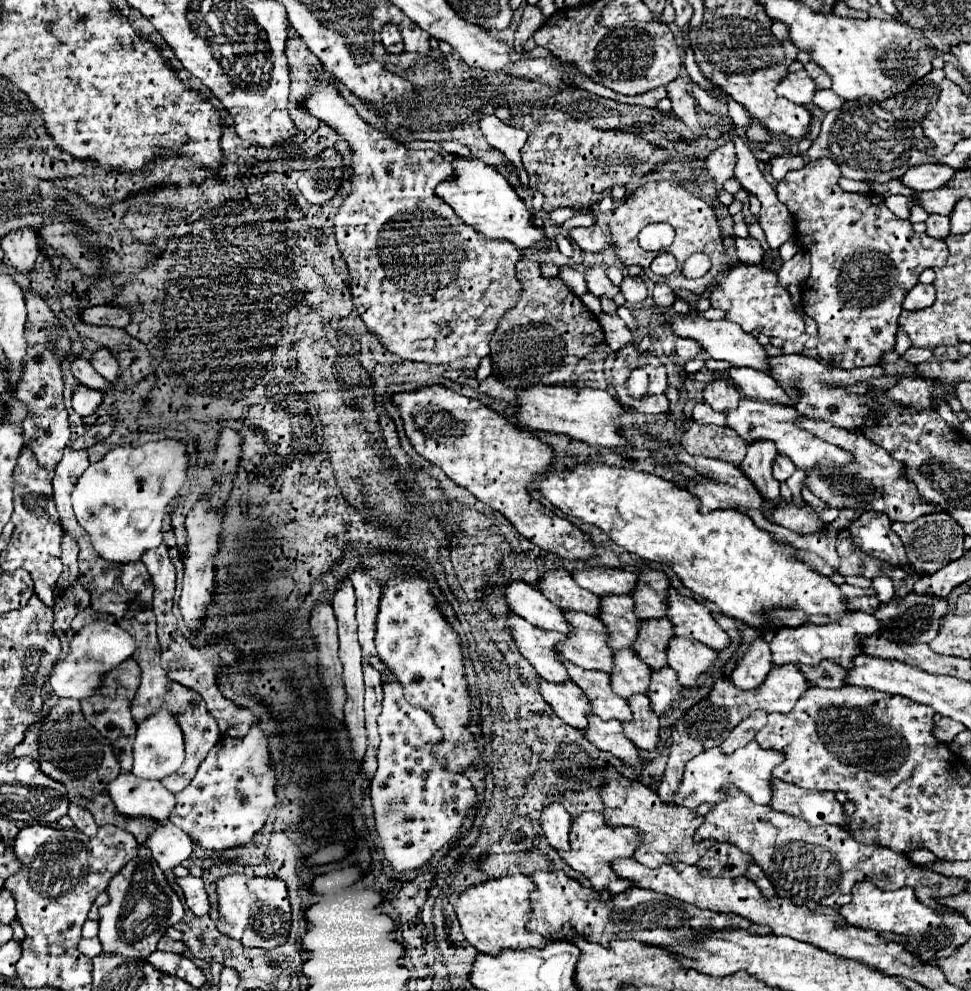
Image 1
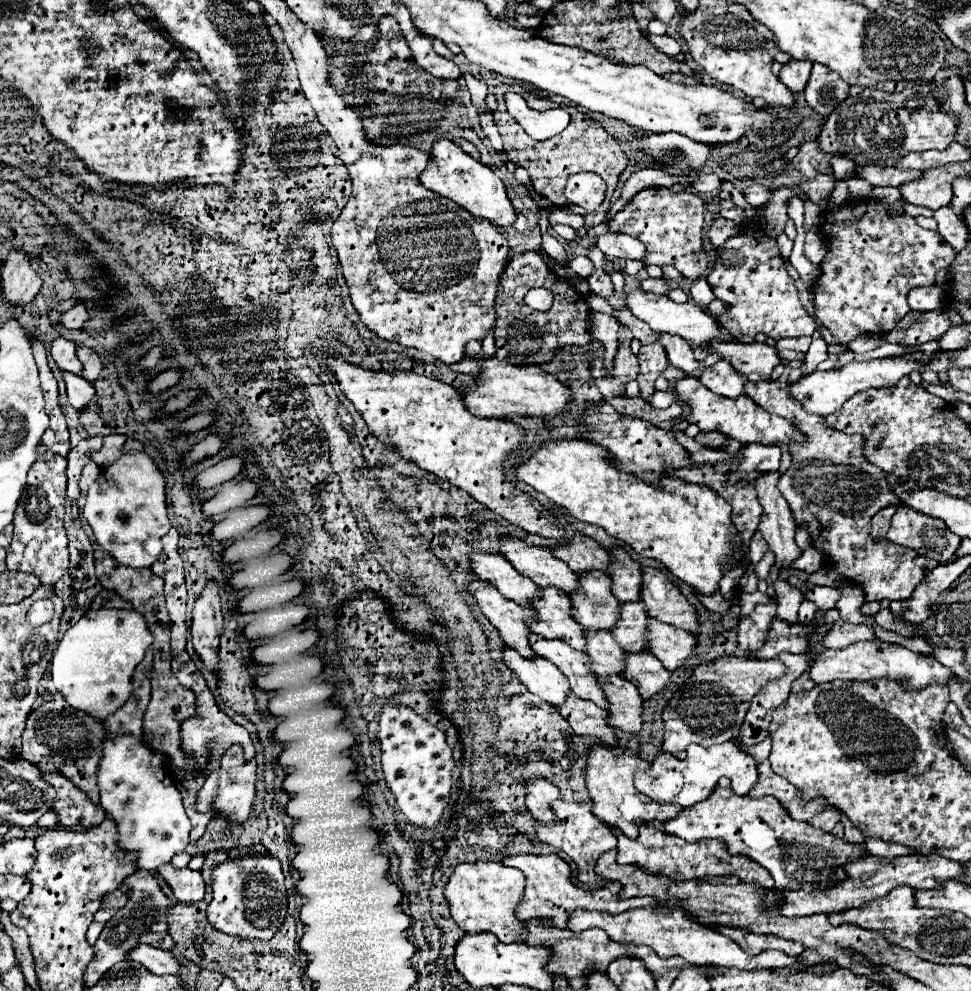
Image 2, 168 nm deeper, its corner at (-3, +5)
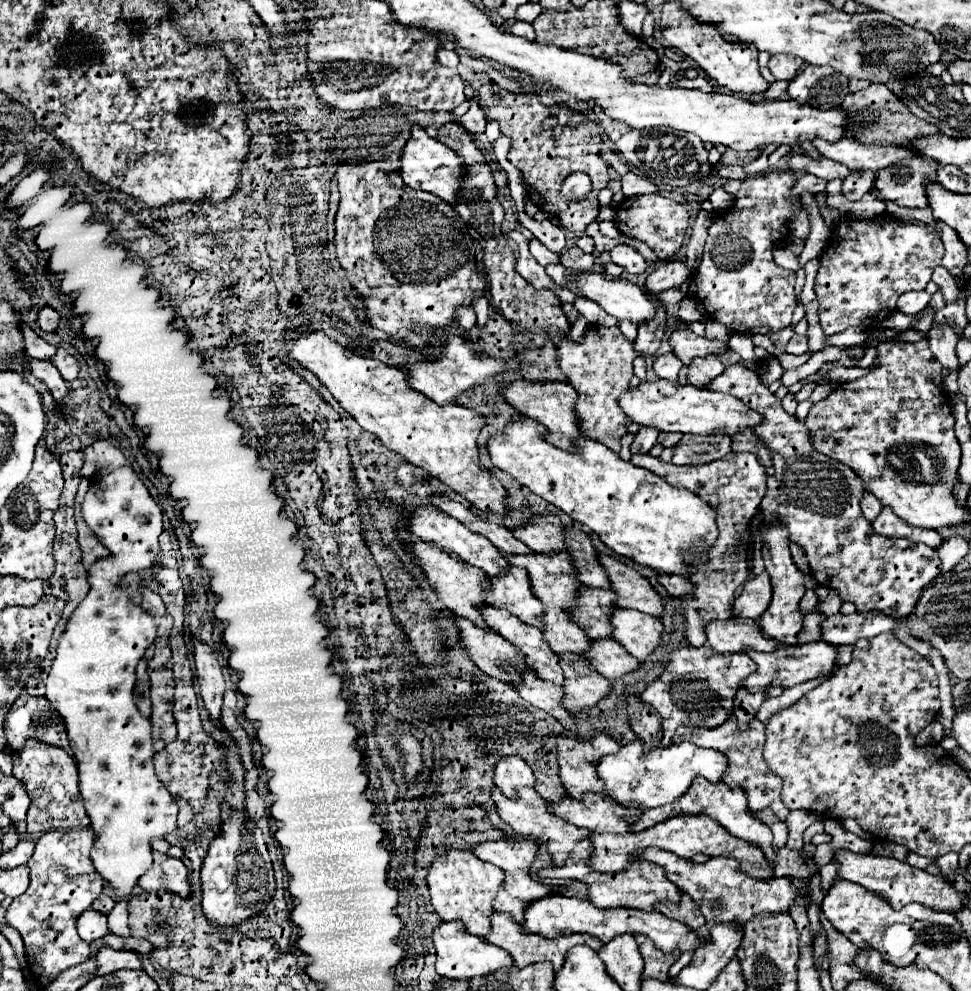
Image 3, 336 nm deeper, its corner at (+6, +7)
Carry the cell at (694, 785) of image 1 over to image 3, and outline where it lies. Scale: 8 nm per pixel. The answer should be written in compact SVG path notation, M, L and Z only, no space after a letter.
M635 740L619 748L619 752L607 754L597 762L597 776L605 784L605 794L629 808L657 808L675 802L687 792L695 776L703 776L711 782L719 782L727 768L727 758L717 750L705 750L691 742L681 742L669 748L657 748L649 754L641 752L641 742Z

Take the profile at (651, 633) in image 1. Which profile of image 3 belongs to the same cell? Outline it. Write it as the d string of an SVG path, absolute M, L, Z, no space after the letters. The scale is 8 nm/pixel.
M583 586L583 592L579 592L579 600L575 600L575 608L567 612L579 628L587 632L593 640L609 638L611 636L611 624L609 618L613 614L613 598L615 592L609 588L587 588Z

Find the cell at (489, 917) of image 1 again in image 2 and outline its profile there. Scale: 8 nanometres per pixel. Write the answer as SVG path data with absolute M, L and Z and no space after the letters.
M474 862L474 864L460 864L456 872L450 876L446 884L446 900L450 906L450 914L456 924L466 934L478 932L492 932L498 936L500 942L522 942L526 926L520 918L516 918L516 906L524 898L524 874L520 870L498 864L498 862Z

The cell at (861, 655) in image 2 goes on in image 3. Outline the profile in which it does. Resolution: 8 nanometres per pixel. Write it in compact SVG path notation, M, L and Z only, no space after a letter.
M817 640L815 644L801 644L801 646L789 646L785 642L779 642L779 648L775 648L775 652L757 652L755 648L747 648L747 656L751 656L751 660L755 660L755 664L757 664L755 674L747 676L747 680L743 680L743 684L741 684L749 692L759 692L769 686L791 688L791 686L803 684L807 680L813 680L819 674L829 674L837 668L835 666L837 646L827 644L823 640Z

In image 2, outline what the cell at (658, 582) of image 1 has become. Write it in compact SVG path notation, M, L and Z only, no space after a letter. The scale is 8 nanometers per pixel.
M612 548L612 564L608 568L608 576L612 578L612 592L620 602L640 600L642 586L642 566L632 560L630 554L622 548Z

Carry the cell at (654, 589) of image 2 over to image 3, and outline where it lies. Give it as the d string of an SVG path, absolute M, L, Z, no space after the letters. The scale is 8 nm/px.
M601 552L597 558L601 566L607 570L611 590L617 596L613 602L619 608L633 608L633 610L651 614L655 618L663 614L663 600L653 590L649 580L645 580L637 570L623 564L621 560L607 556L605 552Z

